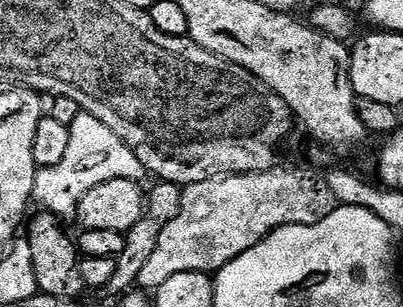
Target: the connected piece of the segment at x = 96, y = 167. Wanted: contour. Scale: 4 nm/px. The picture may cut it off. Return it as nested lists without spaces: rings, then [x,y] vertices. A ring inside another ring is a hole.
[[[78,112],[75,115],[75,118],[68,122],[70,135],[64,160],[60,160],[60,164],[52,168],[39,170],[34,185],[33,201],[37,205],[39,202],[43,211],[63,220],[69,219],[69,214],[70,217],[77,215],[80,200],[84,200],[86,193],[96,188],[96,184],[104,184],[117,178],[138,180],[144,174],[140,160],[132,152],[132,148],[128,148],[128,144],[124,144],[124,140],[120,140],[120,136],[112,132],[112,128],[100,124],[100,120],[96,120],[96,116],[91,114]]]

